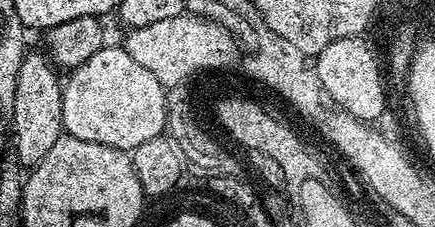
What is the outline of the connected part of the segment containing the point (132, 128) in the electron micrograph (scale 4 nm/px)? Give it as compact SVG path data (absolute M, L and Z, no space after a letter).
M106 46L98 50L95 54L91 54L91 58L87 58L87 62L83 62L75 69L68 73L67 79L64 81L61 93L63 94L63 126L65 132L75 138L83 138L83 142L99 142L103 146L111 146L118 148L127 153L132 153L134 148L143 146L143 142L151 142L151 138L162 135L167 128L167 88L166 85L159 82L159 78L155 78L155 74L151 74L151 70L146 70L144 66L139 66L139 62L135 62L135 58L131 58L131 54L125 52L124 47Z

